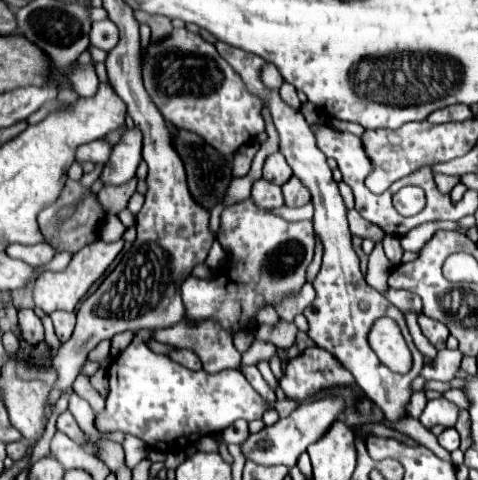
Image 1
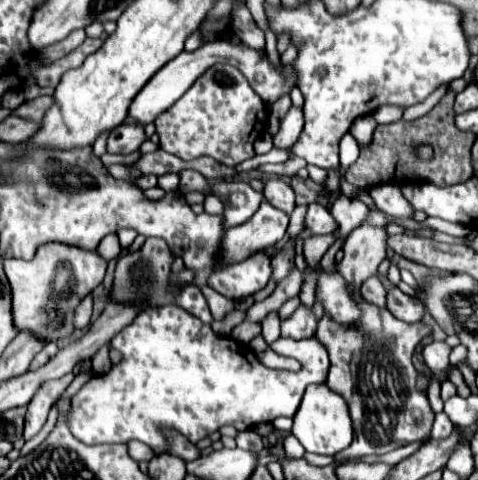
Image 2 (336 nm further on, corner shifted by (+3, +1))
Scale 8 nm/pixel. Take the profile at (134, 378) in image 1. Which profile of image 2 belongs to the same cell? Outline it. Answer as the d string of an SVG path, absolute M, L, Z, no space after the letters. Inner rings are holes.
M179 306L147 308L147 310L139 312L139 316L137 316L129 326L125 326L125 330L121 330L121 334L117 334L117 336L113 338L111 346L121 352L121 356L123 356L121 362L119 362L119 364L113 364L113 368L111 368L109 372L105 372L103 376L93 376L93 378L91 378L89 382L85 382L83 388L71 398L71 408L69 408L69 412L67 412L67 426L69 426L69 430L71 430L71 434L73 434L77 440L81 440L83 444L123 444L123 442L129 442L129 440L139 440L139 442L151 446L151 450L153 450L155 454L161 454L161 452L167 448L167 442L165 442L165 438L161 438L163 434L159 432L161 426L165 426L165 428L175 428L175 430L181 432L189 442L195 444L195 442L199 442L201 438L205 438L207 434L217 432L217 430L219 430L221 426L225 426L225 424L235 426L237 430L249 430L249 428L253 428L253 426L257 426L257 424L273 422L273 420L279 418L279 416L293 416L293 414L297 412L297 408L299 408L299 402L301 402L301 398L303 398L305 388L307 388L309 384L321 384L321 382L325 382L327 370L329 370L327 350L315 340L315 337L298 341L291 338L279 338L271 348L273 348L277 354L281 354L281 356L291 356L291 358L298 360L301 363L301 370L299 370L299 372L273 370L273 368L263 366L263 364L257 360L255 352L253 352L249 346L245 348L243 344L239 344L237 340L233 340L233 338L229 338L229 336L219 336L219 334L215 334L209 324L203 324L199 318L191 316L187 310L183 310L183 308L179 308Z

